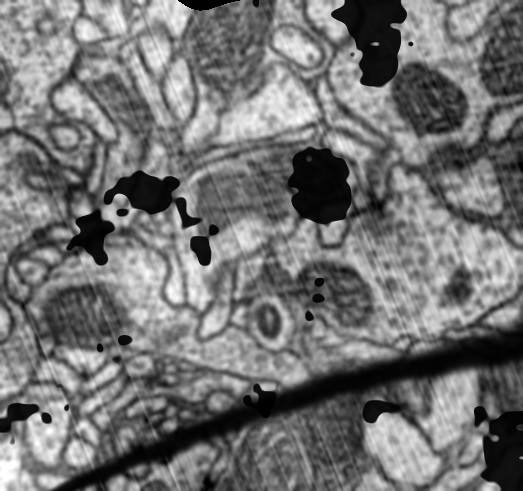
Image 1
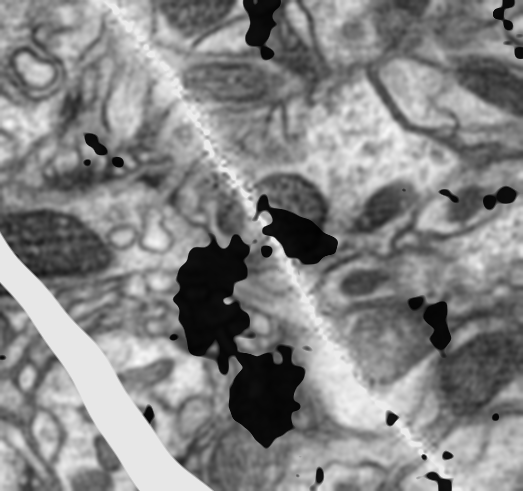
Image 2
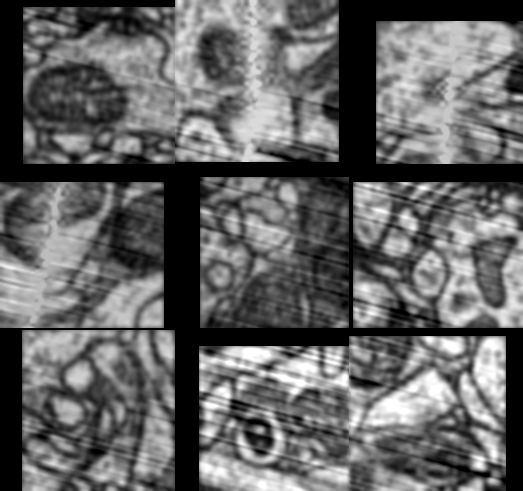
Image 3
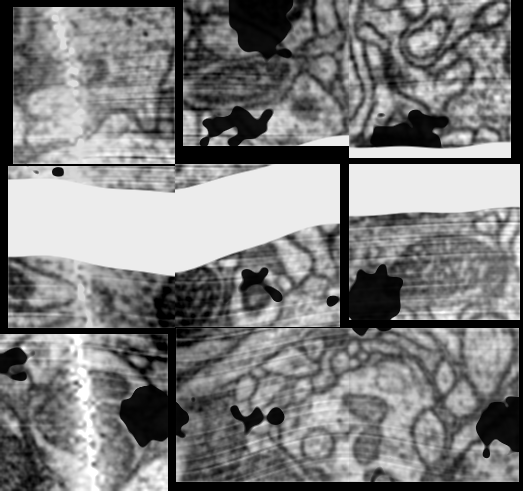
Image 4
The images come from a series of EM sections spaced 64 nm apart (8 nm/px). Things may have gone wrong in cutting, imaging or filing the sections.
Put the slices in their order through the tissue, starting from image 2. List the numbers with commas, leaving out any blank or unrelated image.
2, 4, 3, 1

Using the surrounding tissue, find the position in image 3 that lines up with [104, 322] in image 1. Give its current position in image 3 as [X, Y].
[99, 102]

